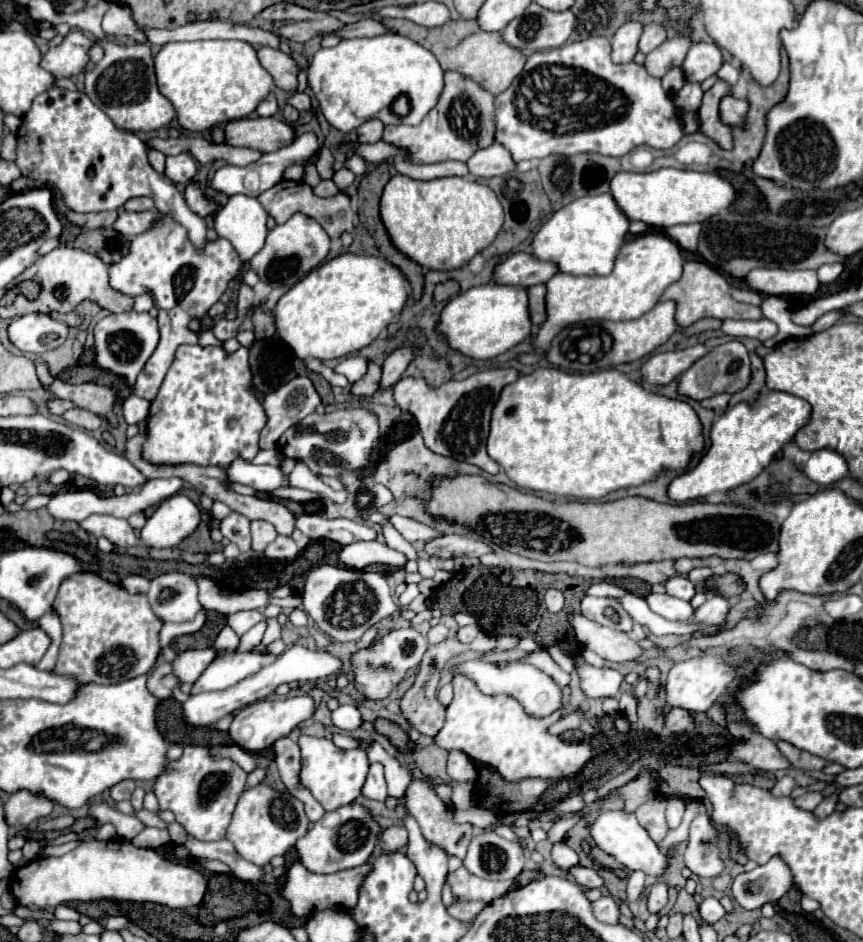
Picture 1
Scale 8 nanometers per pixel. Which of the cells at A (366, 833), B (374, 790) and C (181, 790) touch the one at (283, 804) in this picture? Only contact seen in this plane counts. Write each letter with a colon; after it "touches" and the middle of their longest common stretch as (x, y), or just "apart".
A: touches (303, 836)
B: apart
C: touches (232, 813)

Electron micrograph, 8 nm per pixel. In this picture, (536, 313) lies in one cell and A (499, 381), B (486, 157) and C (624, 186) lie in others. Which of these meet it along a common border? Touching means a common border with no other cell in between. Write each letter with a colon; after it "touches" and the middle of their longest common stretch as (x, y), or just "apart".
A: apart
B: apart
C: apart

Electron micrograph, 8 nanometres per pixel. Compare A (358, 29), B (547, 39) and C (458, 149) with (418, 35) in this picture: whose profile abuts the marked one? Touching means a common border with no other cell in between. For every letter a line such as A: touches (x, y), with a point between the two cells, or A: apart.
A: touches (389, 27)
B: touches (511, 45)
C: touches (472, 79)

